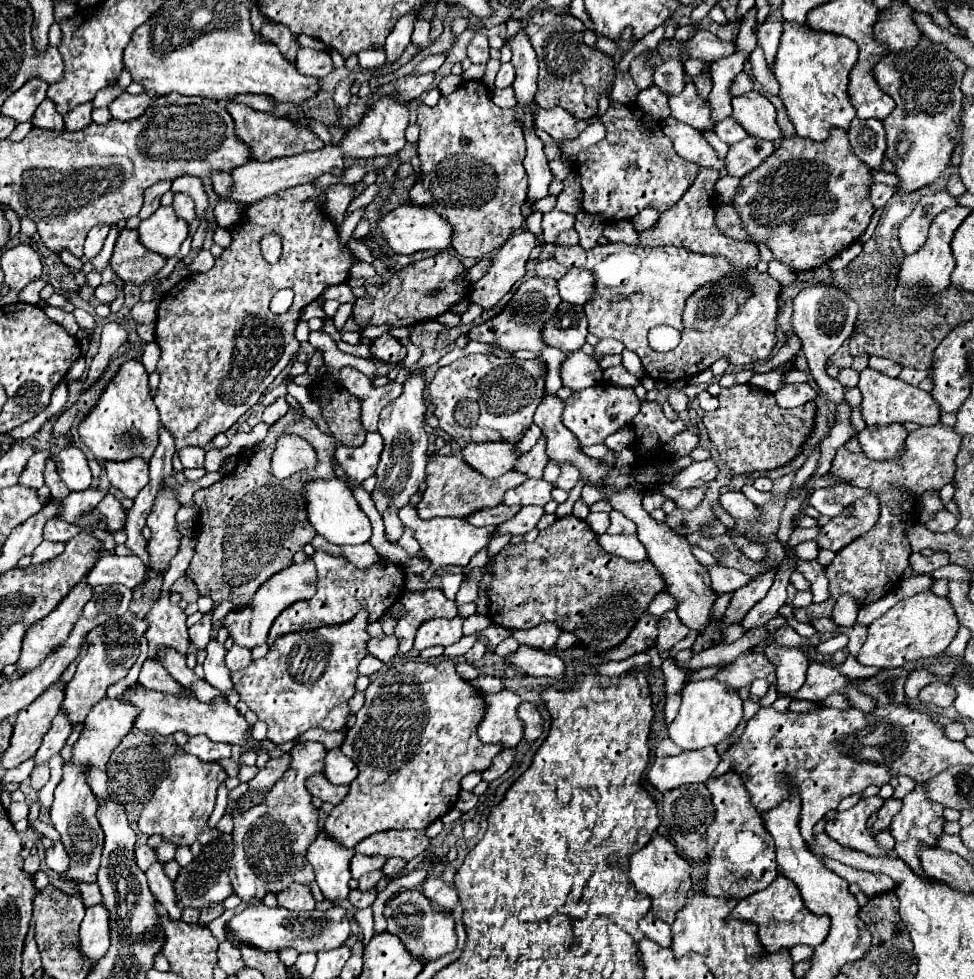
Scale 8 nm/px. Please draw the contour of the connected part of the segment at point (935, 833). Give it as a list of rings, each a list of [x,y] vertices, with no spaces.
[[[918,784],[914,792],[910,792],[904,800],[902,800],[902,810],[894,816],[892,820],[892,836],[896,838],[896,856],[900,856],[900,860],[904,860],[910,870],[914,870],[918,876],[928,878],[920,866],[920,856],[918,856],[918,848],[920,842],[928,842],[928,846],[936,846],[938,844],[938,836],[942,836],[942,826],[944,826],[944,814],[942,814],[944,806],[928,800],[924,784]]]

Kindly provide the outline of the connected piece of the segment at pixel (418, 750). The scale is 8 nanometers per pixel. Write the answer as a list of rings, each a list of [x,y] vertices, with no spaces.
[[[440,660],[440,662],[432,662],[432,664],[430,662],[406,662],[406,664],[392,666],[386,672],[378,674],[372,680],[372,684],[366,688],[366,702],[364,702],[364,706],[356,714],[356,726],[348,730],[348,736],[346,736],[344,744],[340,746],[340,750],[358,766],[360,774],[350,784],[350,790],[348,790],[344,802],[336,804],[334,810],[330,812],[324,830],[332,838],[336,838],[340,844],[344,844],[346,848],[354,848],[358,842],[362,842],[364,838],[368,838],[368,836],[372,836],[376,832],[384,832],[384,830],[392,830],[392,828],[396,828],[396,830],[422,830],[428,824],[432,824],[434,820],[442,818],[456,804],[456,800],[458,800],[460,780],[466,774],[470,774],[470,772],[484,772],[490,766],[492,758],[502,750],[502,746],[488,746],[488,744],[480,742],[480,738],[478,738],[478,726],[482,722],[482,716],[484,716],[484,694],[478,688],[474,688],[470,682],[466,682],[466,680],[462,680],[458,676],[456,664],[452,660]]]

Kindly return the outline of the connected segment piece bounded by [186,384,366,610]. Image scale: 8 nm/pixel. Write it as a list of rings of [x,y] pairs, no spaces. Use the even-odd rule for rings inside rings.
[[[314,386],[312,396],[318,398],[322,404],[326,422],[334,436],[328,436],[316,428],[316,424],[306,418],[304,414],[296,418],[294,410],[290,410],[286,416],[282,416],[276,424],[270,426],[268,436],[256,444],[248,454],[248,466],[246,466],[246,452],[238,456],[238,464],[234,472],[226,474],[218,484],[198,490],[194,494],[194,502],[200,508],[198,526],[196,526],[196,554],[186,570],[186,576],[194,580],[198,586],[198,592],[202,596],[210,596],[214,604],[220,604],[224,600],[232,602],[232,610],[242,610],[252,602],[252,596],[256,590],[276,572],[288,568],[292,564],[294,552],[302,550],[304,544],[308,544],[314,538],[314,530],[306,518],[306,506],[302,500],[302,486],[308,480],[318,478],[332,478],[332,456],[338,446],[338,442],[344,442],[348,446],[362,446],[366,432],[360,424],[360,400],[350,396],[344,388],[338,386],[338,390],[328,392],[324,386]],[[280,434],[300,434],[300,438],[308,440],[312,448],[316,450],[318,464],[316,468],[302,470],[298,480],[286,478],[278,480],[270,472],[270,460],[272,450],[276,448],[276,438]],[[278,514],[278,534],[246,534],[254,526],[262,526],[264,522],[276,518]]]

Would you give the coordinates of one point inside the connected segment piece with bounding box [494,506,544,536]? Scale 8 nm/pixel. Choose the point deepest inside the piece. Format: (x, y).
(527, 518)

